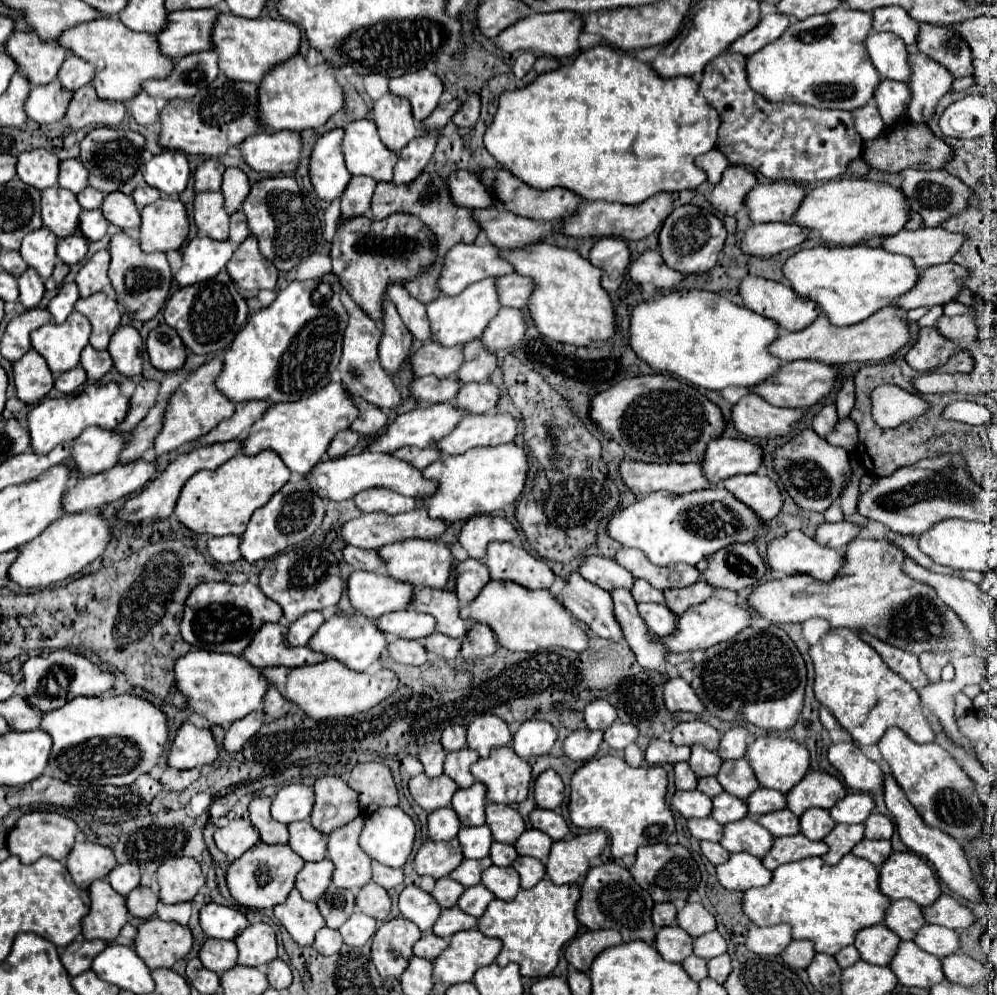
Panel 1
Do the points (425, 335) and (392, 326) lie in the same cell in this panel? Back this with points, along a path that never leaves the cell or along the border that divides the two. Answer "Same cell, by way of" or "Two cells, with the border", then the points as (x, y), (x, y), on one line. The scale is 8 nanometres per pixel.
Two cells, with the border (386, 298), (389, 298), (395, 304), (405, 327), (407, 327), (414, 338)

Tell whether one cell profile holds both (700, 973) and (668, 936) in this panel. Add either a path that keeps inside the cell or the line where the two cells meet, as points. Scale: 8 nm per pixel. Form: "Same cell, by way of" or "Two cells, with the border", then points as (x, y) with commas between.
Two cells, with the border (682, 964), (682, 962), (685, 959), (687, 959), (687, 957), (690, 957), (693, 954)

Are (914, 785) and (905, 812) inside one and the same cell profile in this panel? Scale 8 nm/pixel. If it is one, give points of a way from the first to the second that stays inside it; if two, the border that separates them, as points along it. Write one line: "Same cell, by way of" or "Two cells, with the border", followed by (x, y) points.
Two cells, with the border (888, 770), (893, 774), (897, 783), (905, 792), (907, 799), (919, 812), (923, 821), (928, 826), (939, 828), (960, 842)

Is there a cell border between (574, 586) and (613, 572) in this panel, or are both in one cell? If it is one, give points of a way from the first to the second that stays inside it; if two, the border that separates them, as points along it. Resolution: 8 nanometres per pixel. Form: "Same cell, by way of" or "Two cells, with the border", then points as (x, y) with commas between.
Two cells, with the border (578, 570), (585, 579), (610, 592)

